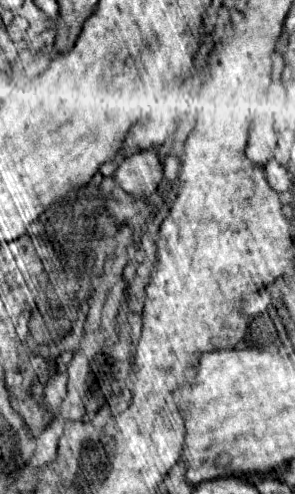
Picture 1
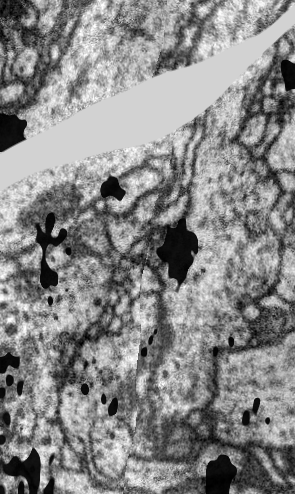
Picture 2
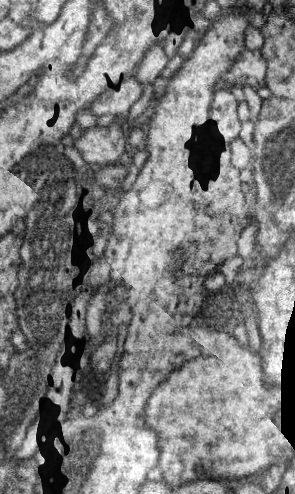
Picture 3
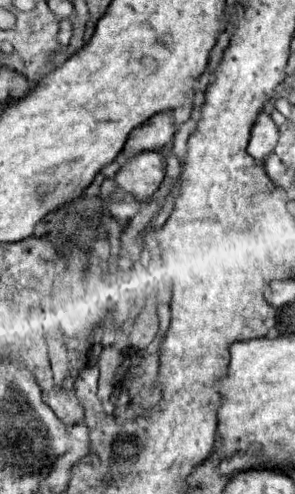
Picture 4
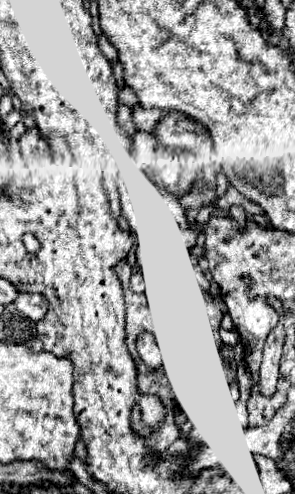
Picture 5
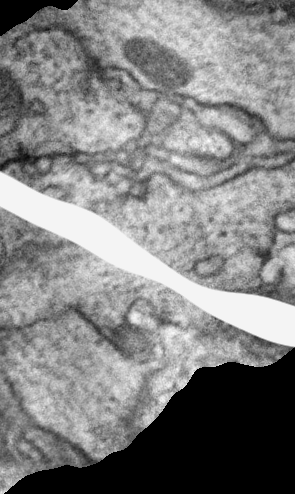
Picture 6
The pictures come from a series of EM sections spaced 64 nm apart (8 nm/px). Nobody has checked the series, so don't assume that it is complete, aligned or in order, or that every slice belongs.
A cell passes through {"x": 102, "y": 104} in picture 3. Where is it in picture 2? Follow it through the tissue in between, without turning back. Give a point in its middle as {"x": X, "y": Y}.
{"x": 144, "y": 180}

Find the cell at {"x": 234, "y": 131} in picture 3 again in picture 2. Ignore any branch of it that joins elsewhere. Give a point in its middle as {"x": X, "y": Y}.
{"x": 253, "y": 132}

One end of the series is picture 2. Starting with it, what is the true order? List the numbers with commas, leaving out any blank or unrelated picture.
2, 6, 5, 4, 1, 3

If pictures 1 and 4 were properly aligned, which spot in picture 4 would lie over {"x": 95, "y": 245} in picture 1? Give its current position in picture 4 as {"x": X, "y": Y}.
{"x": 99, "y": 246}

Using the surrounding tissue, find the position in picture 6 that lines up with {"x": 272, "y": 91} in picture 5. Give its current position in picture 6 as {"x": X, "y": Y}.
{"x": 232, "y": 32}

